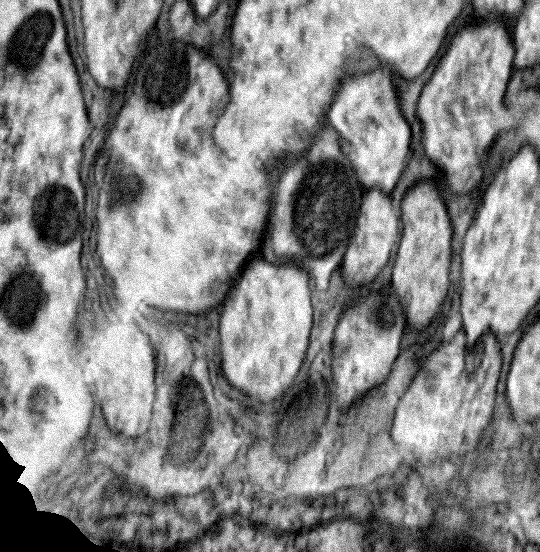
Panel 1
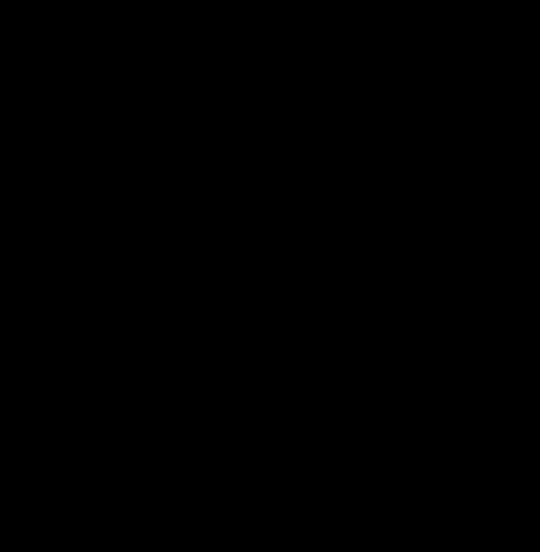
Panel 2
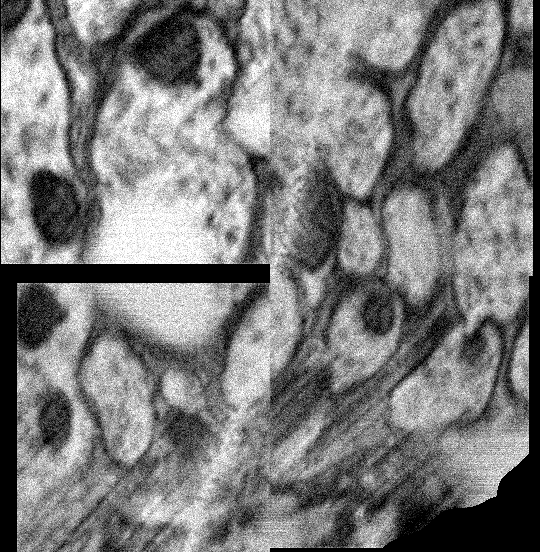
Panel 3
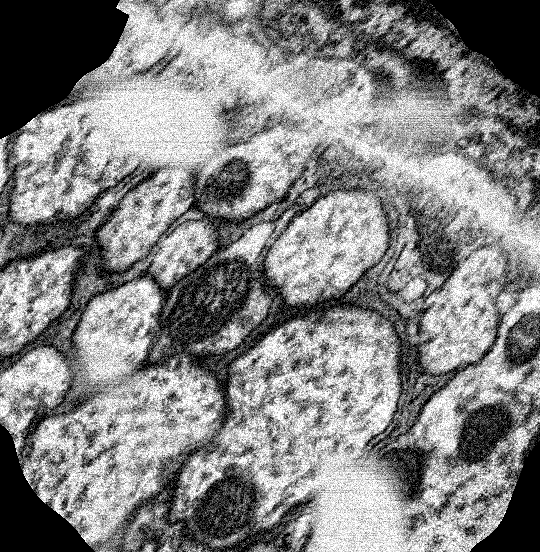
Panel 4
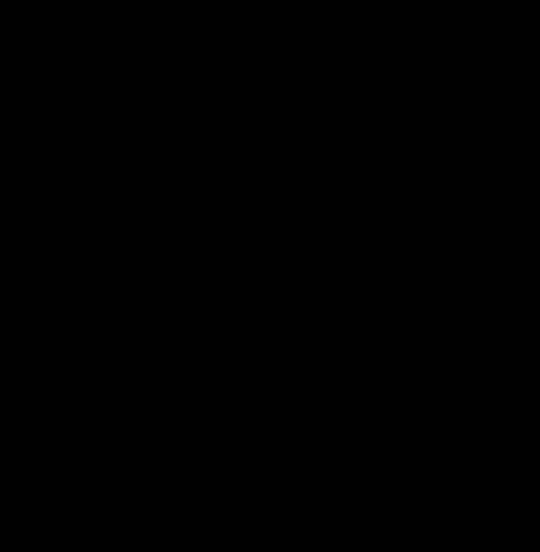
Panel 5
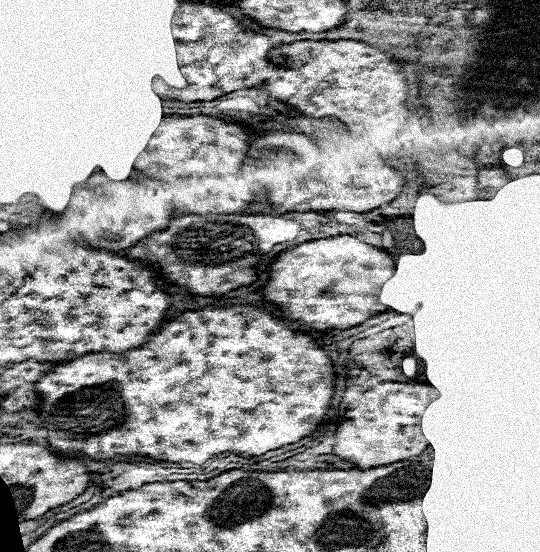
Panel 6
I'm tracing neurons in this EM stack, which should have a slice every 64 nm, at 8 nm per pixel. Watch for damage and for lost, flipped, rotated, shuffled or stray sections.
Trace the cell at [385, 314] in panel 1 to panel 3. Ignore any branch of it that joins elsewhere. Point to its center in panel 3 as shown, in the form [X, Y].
[366, 330]

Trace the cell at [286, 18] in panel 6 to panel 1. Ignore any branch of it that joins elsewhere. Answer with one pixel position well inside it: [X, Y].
[533, 385]

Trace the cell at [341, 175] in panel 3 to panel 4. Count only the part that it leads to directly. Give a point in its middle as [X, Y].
[115, 331]

